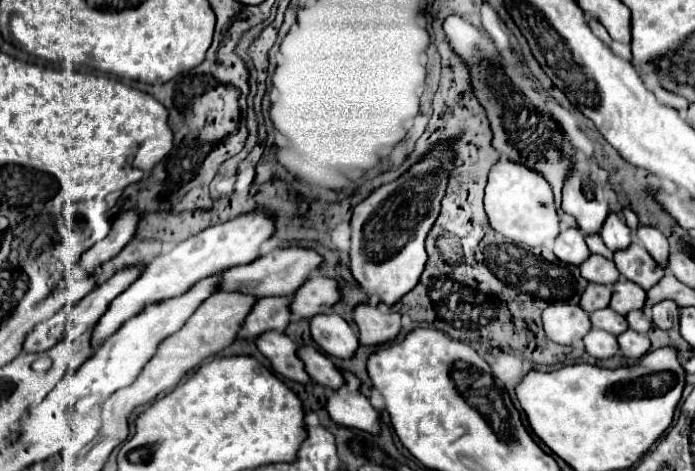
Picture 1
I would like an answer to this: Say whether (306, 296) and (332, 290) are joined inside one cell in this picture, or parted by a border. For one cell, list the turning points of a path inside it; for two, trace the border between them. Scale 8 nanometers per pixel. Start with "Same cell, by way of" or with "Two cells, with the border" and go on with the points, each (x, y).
Same cell, by way of (308, 297)

